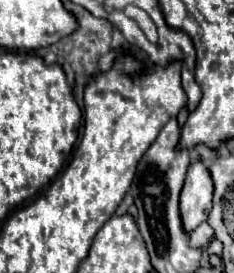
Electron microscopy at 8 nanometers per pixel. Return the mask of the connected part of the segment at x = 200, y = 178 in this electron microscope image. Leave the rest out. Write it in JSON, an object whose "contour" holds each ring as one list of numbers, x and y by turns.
{"contour":[[194,156,186,172,184,188,180,192,180,216,184,232,190,234,202,222,206,222,210,208,212,208,212,178,202,158]]}

